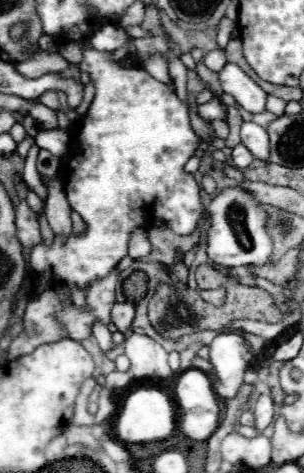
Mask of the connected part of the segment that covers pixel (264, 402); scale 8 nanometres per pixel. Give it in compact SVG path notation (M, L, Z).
M261 395L255 405L255 427L263 431L267 425L273 423L273 415L275 415L273 399L269 395Z

